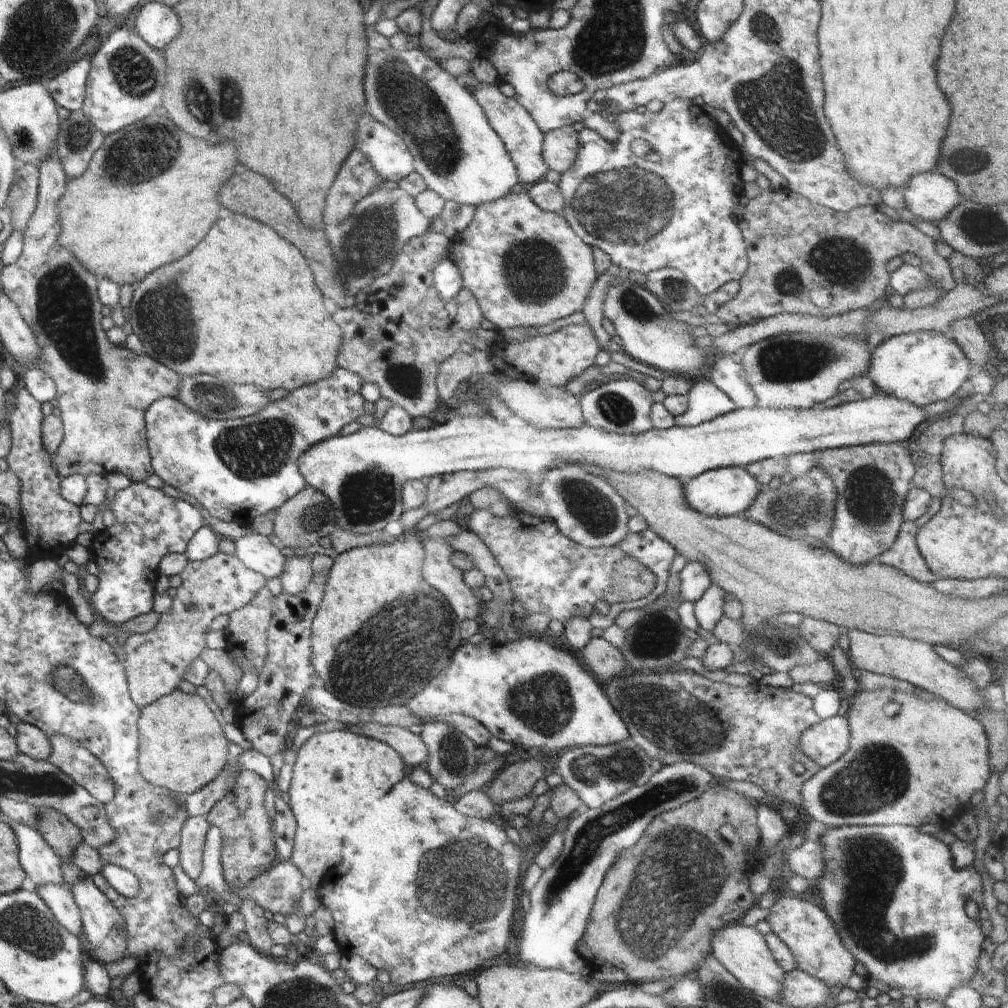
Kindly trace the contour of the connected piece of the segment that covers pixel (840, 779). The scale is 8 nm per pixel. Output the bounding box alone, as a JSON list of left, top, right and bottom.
[800,689,992,828]

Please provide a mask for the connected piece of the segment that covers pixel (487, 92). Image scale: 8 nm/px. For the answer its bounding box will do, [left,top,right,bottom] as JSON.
[461,73,549,187]

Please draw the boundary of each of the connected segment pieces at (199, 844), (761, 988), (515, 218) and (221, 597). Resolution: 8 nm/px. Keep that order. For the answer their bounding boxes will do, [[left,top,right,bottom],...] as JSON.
[[180,816,210,881],[711,921,785,1001],[449,190,598,332],[122,552,266,708]]

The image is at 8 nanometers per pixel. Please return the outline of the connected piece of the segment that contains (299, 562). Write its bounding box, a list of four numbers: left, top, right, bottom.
[279,556,314,594]

